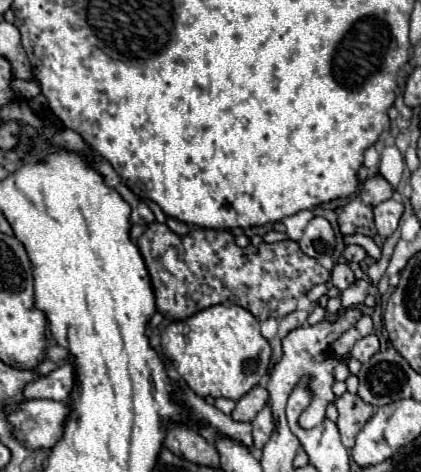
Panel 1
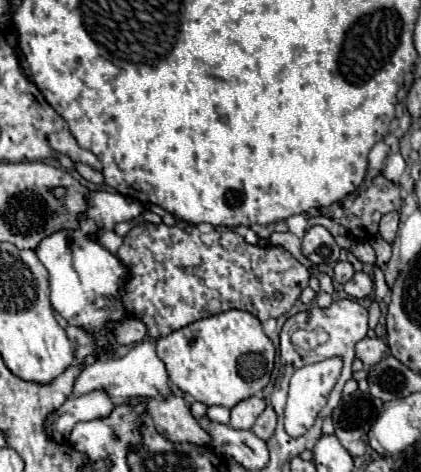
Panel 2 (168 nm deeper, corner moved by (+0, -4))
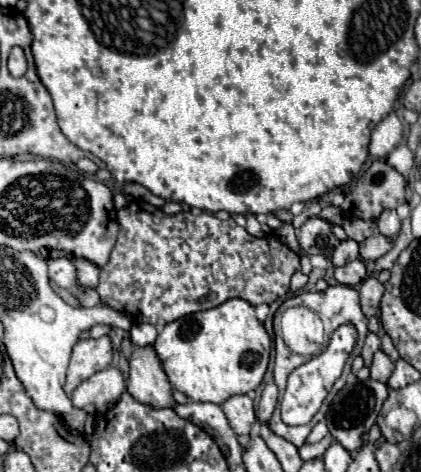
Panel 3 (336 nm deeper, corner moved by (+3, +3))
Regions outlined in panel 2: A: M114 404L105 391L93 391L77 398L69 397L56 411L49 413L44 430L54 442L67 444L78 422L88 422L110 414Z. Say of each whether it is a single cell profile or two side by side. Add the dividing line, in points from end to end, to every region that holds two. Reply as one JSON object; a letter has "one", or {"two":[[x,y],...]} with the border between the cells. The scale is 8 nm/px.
{"A":"one"}

